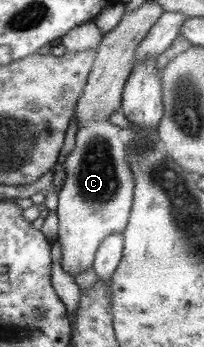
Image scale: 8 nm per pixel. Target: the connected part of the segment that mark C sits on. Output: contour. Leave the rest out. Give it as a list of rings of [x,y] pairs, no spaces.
[[[97,120],[78,127],[74,148],[62,163],[65,178],[58,190],[55,210],[57,242],[60,267],[73,278],[91,269],[96,250],[105,237],[121,234],[127,227],[135,180],[128,168],[126,149],[124,132],[108,120]]]

